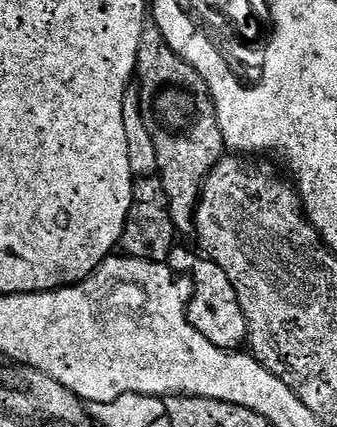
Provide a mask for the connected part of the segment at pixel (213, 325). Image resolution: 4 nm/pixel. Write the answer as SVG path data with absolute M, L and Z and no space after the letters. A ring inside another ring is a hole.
M176 246L170 252L169 265L175 273L192 278L194 292L190 295L190 302L186 305L186 317L191 326L200 330L212 346L238 350L247 343L248 333L246 331L246 315L240 306L240 298L224 270L215 260L211 260L205 254L197 251L189 252L182 246Z

